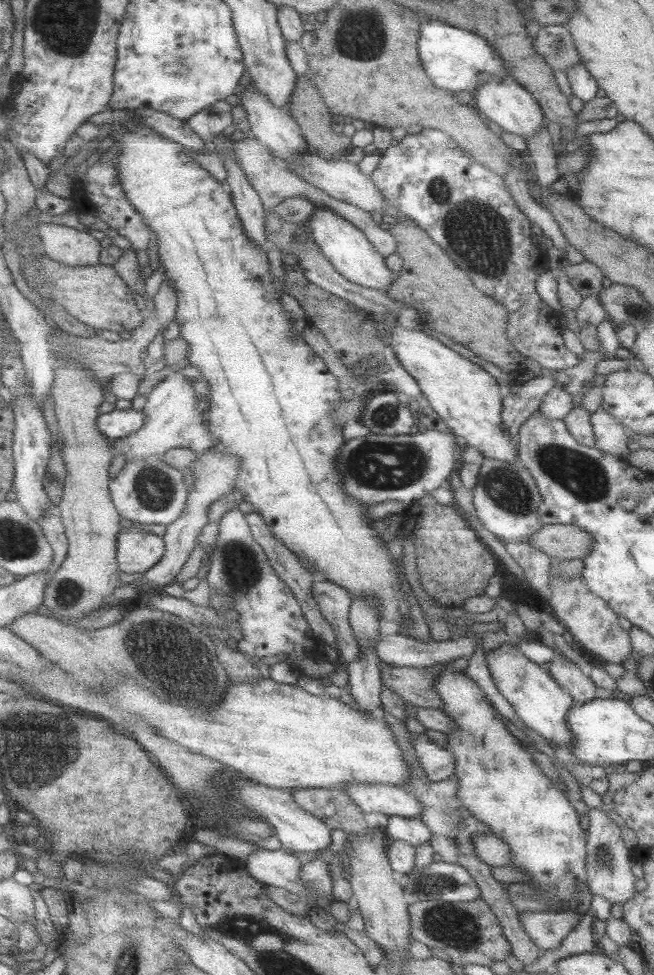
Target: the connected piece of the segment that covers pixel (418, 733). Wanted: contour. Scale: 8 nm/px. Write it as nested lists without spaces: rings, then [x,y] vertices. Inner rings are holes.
[[[415,726],[410,727],[410,729],[420,763],[426,770],[428,777],[435,783],[455,775],[456,758],[454,752],[445,746],[435,744],[423,732],[423,729]]]

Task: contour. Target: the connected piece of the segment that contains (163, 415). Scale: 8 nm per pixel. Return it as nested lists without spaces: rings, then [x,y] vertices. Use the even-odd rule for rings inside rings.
[[[170,373],[147,394],[142,411],[146,413],[146,423],[135,434],[124,439],[113,440],[115,453],[124,454],[126,463],[136,458],[162,455],[174,448],[191,448],[199,454],[206,453],[214,446],[214,436],[206,427],[204,412],[197,409],[197,402],[203,398],[193,390],[194,378],[181,373]]]

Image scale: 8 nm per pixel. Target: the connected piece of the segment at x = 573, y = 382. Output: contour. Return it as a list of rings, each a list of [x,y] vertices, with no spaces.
[[[585,351],[582,355],[583,361],[573,368],[562,371],[549,369],[545,375],[553,375],[556,380],[556,387],[563,387],[568,390],[571,395],[584,395],[587,393],[585,387],[587,381],[593,377],[595,371],[592,370],[592,361],[603,360],[603,355],[599,353],[591,353]]]

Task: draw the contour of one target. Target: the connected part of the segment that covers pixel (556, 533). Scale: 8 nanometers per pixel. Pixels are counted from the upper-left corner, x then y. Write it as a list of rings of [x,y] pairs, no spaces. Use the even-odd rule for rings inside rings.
[[[545,525],[529,540],[531,546],[545,552],[553,561],[585,559],[593,541],[587,531],[576,525]]]

